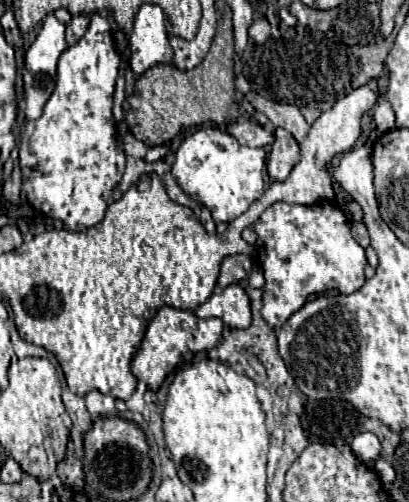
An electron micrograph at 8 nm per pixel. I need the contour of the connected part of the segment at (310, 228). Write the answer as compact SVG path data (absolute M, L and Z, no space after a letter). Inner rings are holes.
M277 202L263 212L253 228L257 232L257 258L265 274L261 314L273 330L279 330L309 296L327 290L351 294L365 284L365 250L353 240L349 220L335 204L301 206Z

